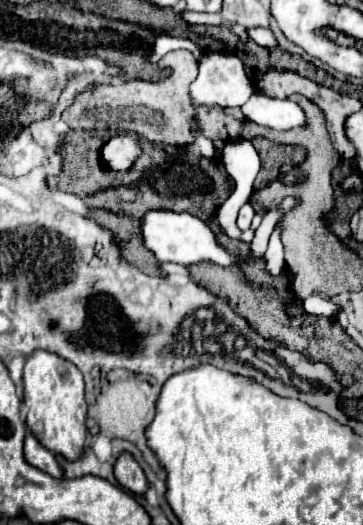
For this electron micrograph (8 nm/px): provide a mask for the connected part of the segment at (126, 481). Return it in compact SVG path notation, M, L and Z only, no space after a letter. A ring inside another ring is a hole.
M122 452L114 462L114 476L120 486L134 494L146 492L146 476L130 452Z

